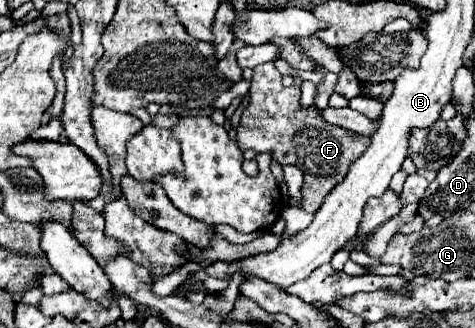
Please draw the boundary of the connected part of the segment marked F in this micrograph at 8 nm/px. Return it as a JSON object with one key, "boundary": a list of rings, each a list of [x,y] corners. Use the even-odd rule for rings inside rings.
{"boundary":[[[273,63],[257,65],[253,69],[249,89],[251,101],[243,111],[241,123],[237,127],[237,145],[241,151],[271,151],[281,165],[297,165],[303,171],[301,209],[305,209],[307,213],[315,213],[323,197],[335,185],[339,185],[339,181],[343,181],[349,165],[365,153],[371,139],[347,129],[339,129],[335,125],[327,125],[327,121],[323,121],[315,107],[303,109],[299,105],[299,87],[283,87],[281,77],[283,75],[275,69]]]}

